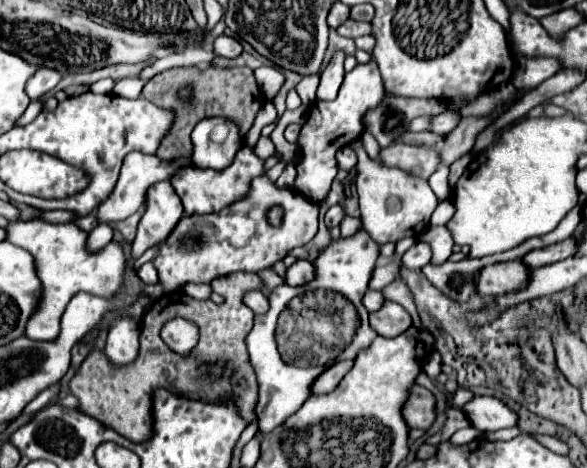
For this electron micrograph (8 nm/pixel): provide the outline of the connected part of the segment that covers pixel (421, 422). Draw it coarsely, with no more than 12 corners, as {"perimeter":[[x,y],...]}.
{"perimeter":[[412,386],[404,406],[408,428],[430,430],[436,398],[424,386]]}

